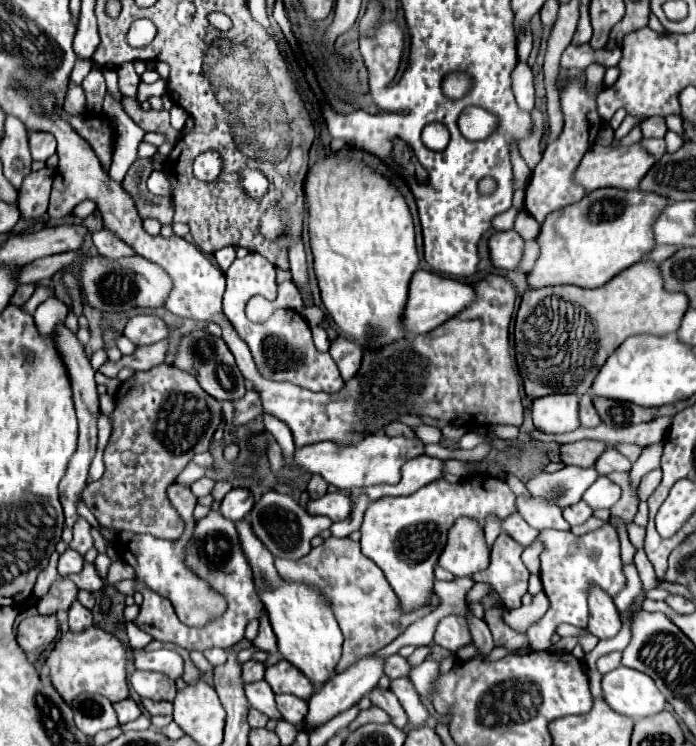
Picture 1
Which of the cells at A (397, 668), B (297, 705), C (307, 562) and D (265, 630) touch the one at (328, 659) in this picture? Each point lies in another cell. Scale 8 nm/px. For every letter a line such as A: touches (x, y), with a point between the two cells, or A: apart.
A: apart
B: apart
C: touches (331, 611)
D: touches (272, 628)

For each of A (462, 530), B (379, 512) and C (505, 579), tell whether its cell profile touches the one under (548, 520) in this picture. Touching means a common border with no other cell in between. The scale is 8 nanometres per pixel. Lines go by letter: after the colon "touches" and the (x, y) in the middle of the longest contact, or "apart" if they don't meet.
A: apart
B: touches (515, 504)
C: apart

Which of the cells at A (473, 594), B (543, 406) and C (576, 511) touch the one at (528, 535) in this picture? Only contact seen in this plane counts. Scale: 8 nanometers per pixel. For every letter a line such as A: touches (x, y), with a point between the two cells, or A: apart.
A: apart
B: apart
C: apart

